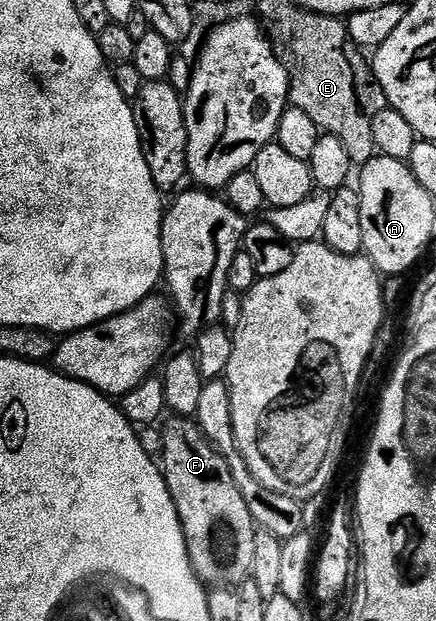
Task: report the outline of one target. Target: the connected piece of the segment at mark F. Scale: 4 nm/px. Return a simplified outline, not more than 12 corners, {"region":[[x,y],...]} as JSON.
{"region":[[195,419],[162,471],[205,586],[252,574],[256,519]]}

